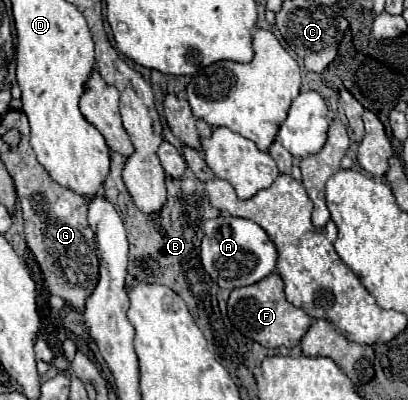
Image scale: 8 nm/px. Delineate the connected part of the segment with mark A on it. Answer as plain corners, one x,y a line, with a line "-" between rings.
223,213
217,219
209,219
203,223
201,263
219,287
235,289
253,285
273,273
277,265
277,249
255,221

